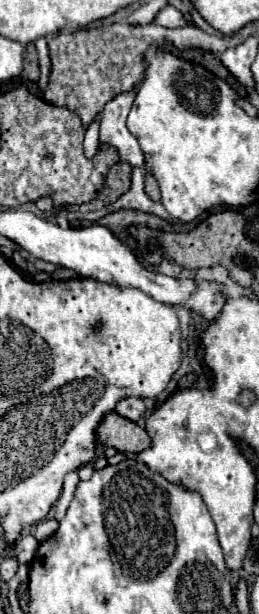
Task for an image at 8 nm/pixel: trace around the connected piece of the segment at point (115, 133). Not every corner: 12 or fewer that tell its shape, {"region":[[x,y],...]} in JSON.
{"region":[[140,82],[104,106],[100,140],[118,148],[120,160],[144,164],[126,118]]}

